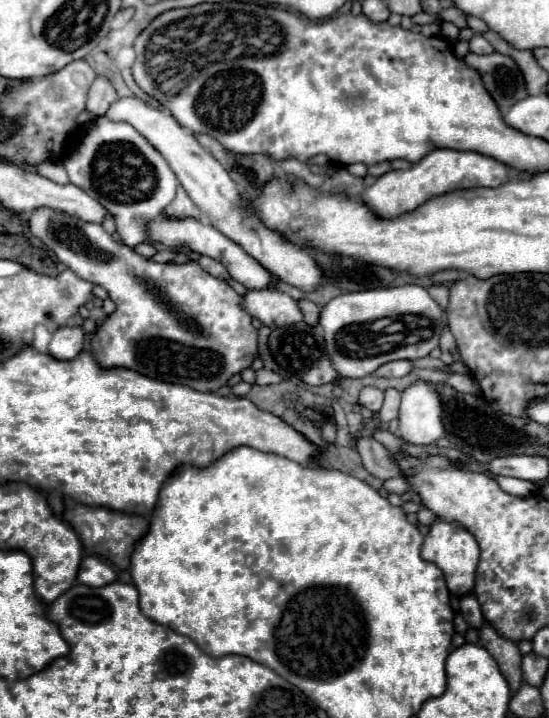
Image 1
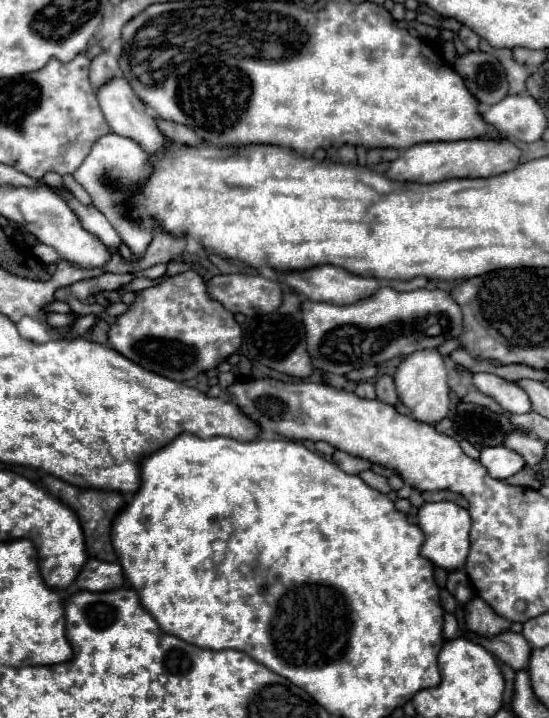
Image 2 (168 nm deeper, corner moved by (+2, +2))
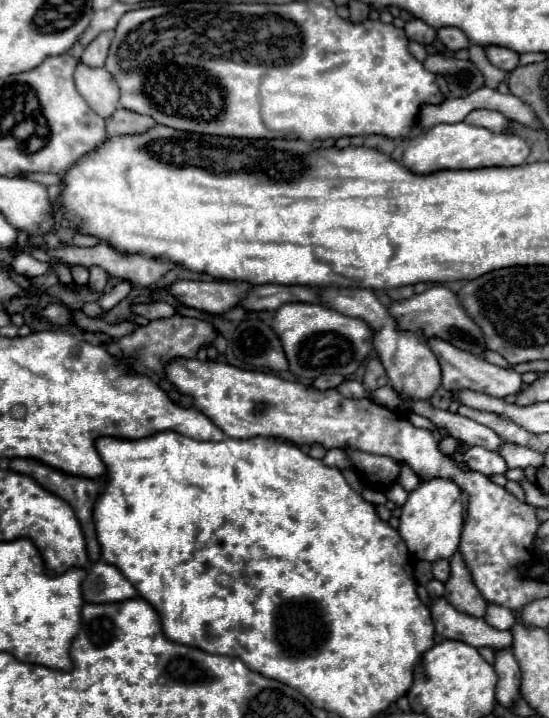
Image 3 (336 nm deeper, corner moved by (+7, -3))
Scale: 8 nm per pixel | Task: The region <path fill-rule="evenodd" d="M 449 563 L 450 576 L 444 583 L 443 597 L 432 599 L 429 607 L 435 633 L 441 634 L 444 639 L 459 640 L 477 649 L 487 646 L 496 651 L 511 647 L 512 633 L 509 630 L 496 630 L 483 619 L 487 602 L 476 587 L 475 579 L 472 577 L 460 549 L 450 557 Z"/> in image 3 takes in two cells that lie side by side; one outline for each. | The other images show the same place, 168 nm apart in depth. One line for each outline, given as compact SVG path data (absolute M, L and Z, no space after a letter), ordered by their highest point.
M458 549L449 559L450 576L444 583L443 597L448 600L456 610L483 618L486 612L486 600L476 587L463 554Z
M444 597L431 601L429 610L435 633L441 634L444 639L459 640L477 649L487 646L496 651L511 647L512 633L509 630L496 630L483 618L456 610Z

